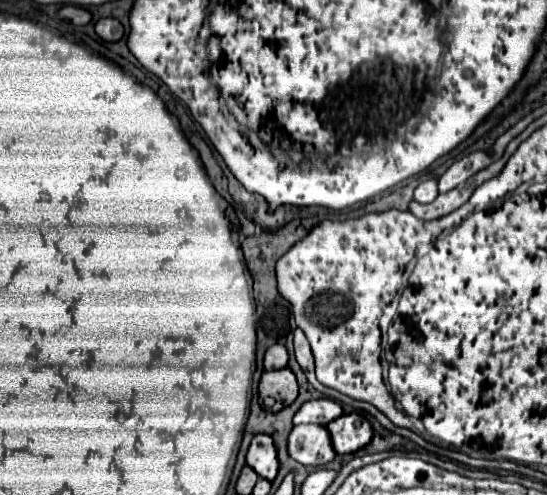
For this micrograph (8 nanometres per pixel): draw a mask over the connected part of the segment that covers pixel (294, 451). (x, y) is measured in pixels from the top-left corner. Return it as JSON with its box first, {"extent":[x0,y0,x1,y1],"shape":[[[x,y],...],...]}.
{"extent":[288,424,336,466],"shape":[[[318,424],[294,426],[288,436],[288,452],[304,466],[324,466],[336,458],[328,430]]]}

